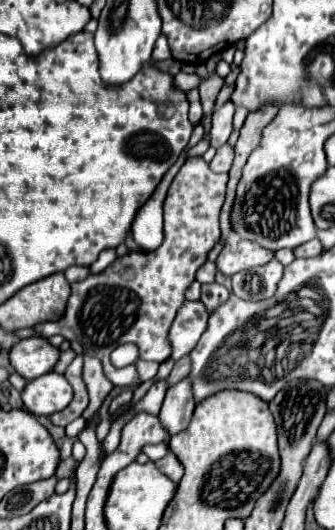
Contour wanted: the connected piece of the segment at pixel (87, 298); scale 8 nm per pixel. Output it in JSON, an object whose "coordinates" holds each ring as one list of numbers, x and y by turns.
{"coordinates":[[188,158,170,184,164,202,164,242,152,252,132,250,116,258,104,272,90,274,82,282,72,284,72,294,66,312,54,322,40,322,34,330,42,336,66,336,80,340,86,354,98,356,104,366,104,376,114,386,138,384,136,364,116,368,110,362,110,352,118,344,132,342,140,350,140,360,164,362,172,354,168,340,176,310,184,302,184,292,194,280,196,270,206,262,206,252,220,238,218,214,224,204,228,174,216,174,202,158]]}

